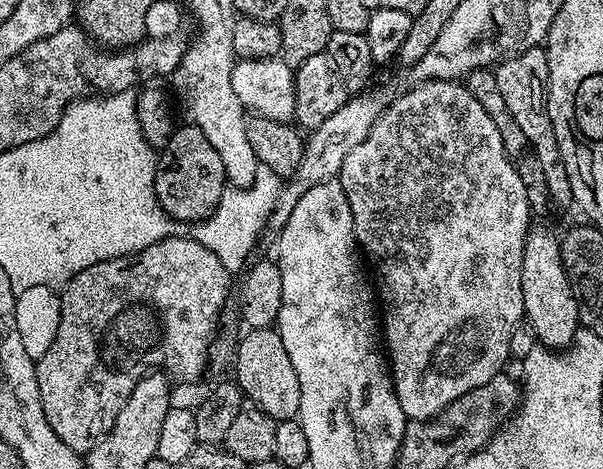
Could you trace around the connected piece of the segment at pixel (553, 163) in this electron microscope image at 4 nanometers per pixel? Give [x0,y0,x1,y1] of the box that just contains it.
[494,47,573,205]

